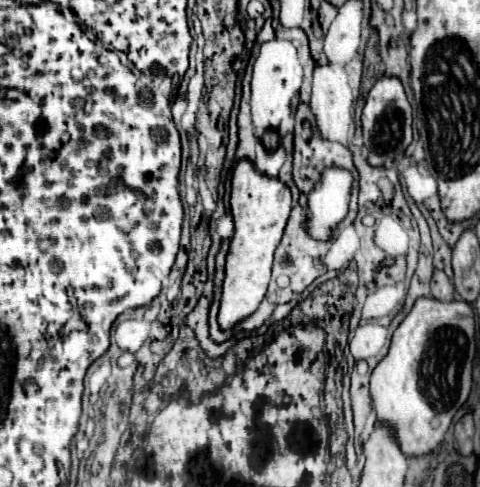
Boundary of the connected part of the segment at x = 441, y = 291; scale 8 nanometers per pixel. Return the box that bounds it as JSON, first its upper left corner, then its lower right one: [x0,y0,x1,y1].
[432,271,456,301]

